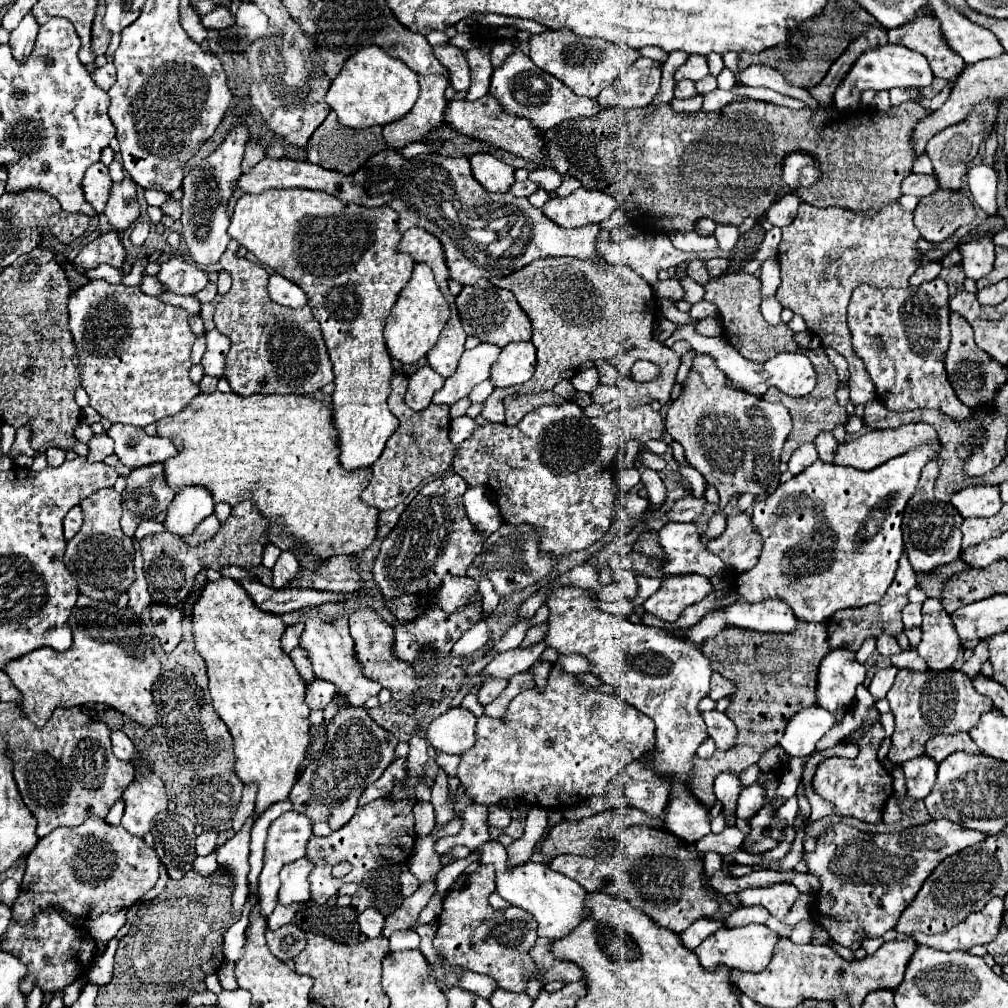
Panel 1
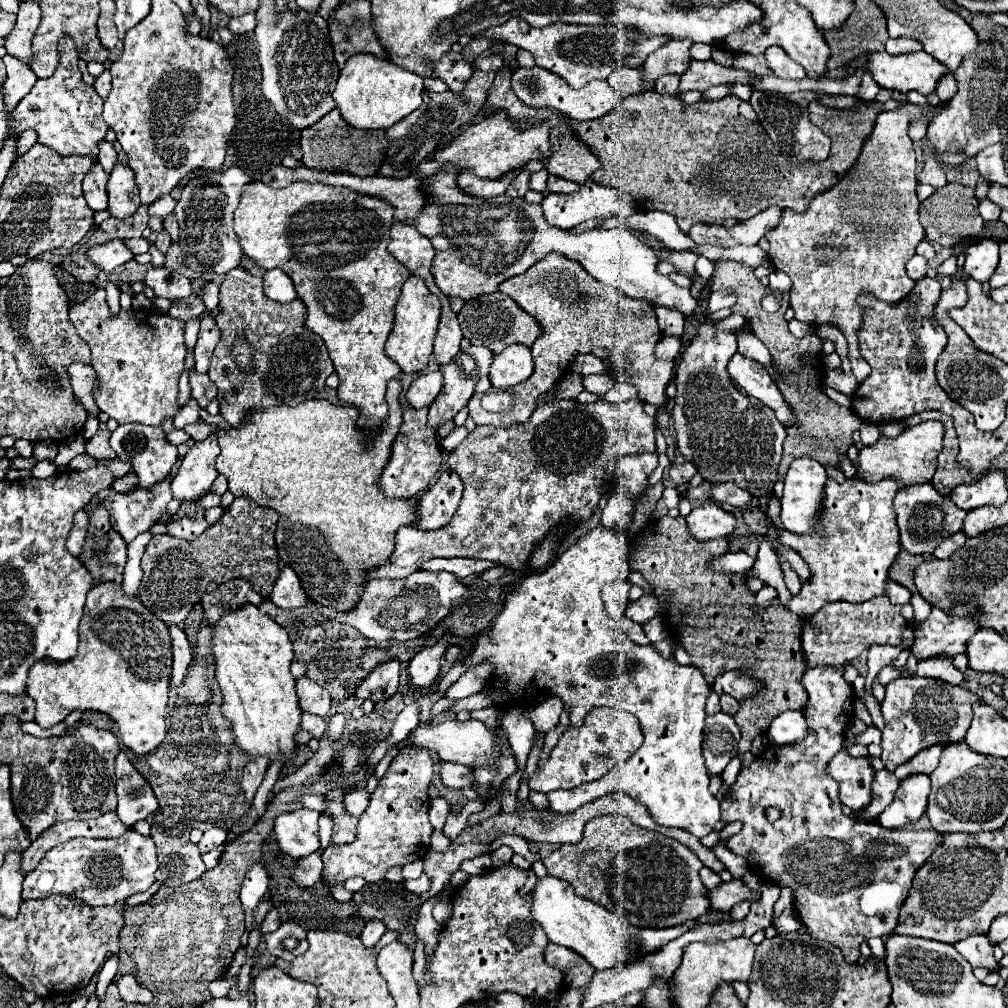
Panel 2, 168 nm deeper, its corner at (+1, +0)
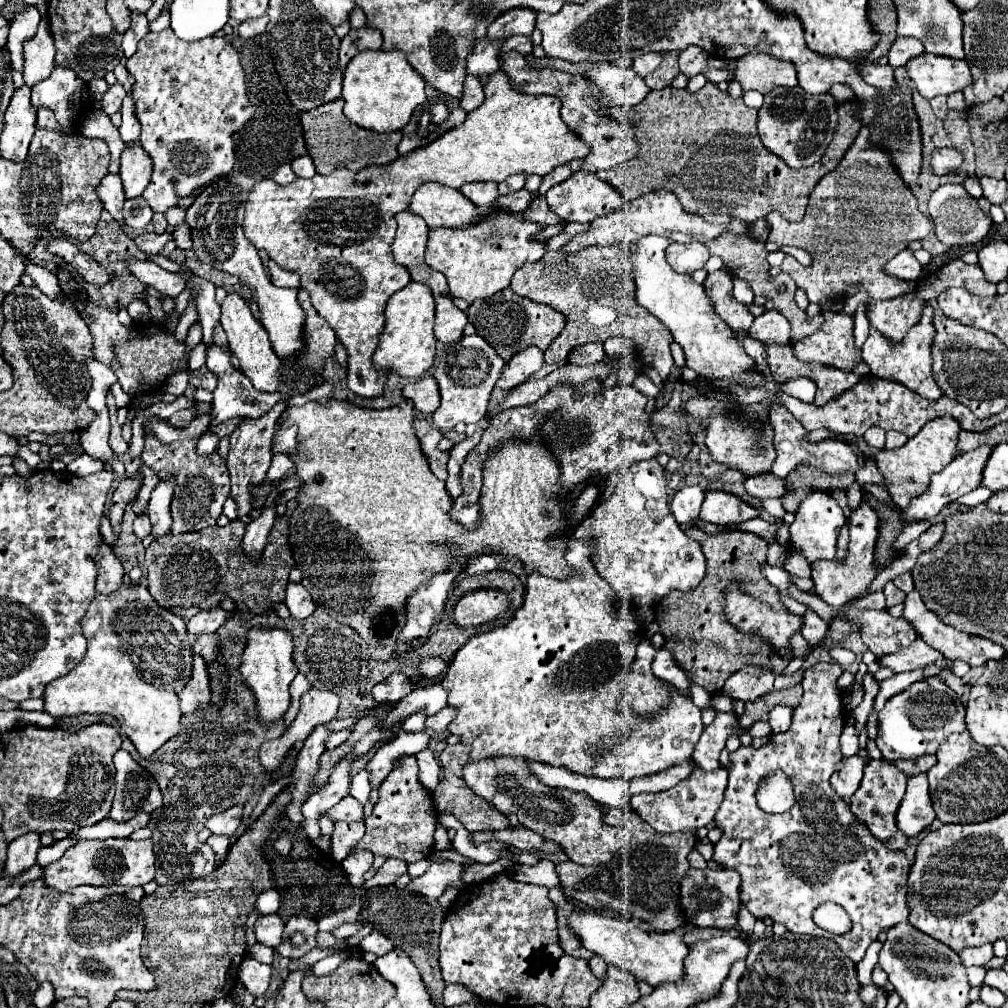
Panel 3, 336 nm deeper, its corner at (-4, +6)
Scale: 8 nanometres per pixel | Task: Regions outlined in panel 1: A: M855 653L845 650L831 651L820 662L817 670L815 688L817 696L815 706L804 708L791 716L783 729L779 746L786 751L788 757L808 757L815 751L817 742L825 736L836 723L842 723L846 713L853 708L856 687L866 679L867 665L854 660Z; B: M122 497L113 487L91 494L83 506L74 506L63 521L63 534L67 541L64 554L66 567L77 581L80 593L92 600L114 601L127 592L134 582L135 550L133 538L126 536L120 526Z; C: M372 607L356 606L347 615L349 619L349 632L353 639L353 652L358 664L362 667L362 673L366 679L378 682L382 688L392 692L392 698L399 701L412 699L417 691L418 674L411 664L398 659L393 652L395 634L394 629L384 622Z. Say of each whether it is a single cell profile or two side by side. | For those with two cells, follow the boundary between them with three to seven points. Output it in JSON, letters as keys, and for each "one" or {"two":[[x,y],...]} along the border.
{"A":{"two":[[815,705],[817,704],[827,710],[836,722]]},"B":{"two":[[83,506],[82,523],[79,530],[67,541]]},"C":"one"}

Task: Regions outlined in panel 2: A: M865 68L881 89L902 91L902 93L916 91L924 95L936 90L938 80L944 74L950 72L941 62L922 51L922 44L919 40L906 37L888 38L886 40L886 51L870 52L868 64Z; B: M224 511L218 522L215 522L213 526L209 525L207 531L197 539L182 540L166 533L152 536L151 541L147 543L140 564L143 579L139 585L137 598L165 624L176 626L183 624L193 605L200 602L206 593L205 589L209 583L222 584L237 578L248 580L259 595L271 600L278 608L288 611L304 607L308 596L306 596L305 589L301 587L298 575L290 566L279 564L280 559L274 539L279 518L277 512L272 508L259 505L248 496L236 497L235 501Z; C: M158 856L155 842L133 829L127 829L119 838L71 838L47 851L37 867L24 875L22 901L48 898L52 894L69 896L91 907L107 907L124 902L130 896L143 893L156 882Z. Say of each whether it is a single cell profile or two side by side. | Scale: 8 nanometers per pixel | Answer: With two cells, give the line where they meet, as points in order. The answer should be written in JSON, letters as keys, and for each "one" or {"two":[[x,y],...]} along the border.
{"A":{"two":[[885,51],[889,54],[921,51]]},"B":{"two":[[281,566],[274,582],[268,598]]},"C":"one"}

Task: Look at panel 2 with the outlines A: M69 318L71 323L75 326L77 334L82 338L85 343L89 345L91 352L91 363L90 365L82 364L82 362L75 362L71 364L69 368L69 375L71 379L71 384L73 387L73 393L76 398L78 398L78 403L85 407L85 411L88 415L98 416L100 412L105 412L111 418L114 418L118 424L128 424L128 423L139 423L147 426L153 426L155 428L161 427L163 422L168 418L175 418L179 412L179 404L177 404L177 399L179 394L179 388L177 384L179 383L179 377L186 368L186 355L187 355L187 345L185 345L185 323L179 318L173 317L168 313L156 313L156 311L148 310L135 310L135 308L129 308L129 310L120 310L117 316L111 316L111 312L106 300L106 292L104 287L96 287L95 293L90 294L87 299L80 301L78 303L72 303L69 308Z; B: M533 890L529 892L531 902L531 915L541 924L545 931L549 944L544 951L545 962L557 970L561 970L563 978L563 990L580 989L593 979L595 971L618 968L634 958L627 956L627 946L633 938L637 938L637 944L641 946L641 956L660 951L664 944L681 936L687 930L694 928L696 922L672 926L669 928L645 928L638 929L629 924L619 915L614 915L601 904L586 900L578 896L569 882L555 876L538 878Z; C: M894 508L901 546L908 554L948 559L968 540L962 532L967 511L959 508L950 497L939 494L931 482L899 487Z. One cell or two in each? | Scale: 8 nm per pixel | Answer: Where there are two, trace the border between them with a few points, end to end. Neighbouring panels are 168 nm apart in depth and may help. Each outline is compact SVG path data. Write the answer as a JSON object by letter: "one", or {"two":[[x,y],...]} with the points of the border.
{"A":{"two":[[90,364],[97,381],[91,394],[96,407],[100,411]]},"B":{"two":[[549,942],[559,943],[575,951],[595,970]]},"C":{"two":[[961,531],[956,531],[947,536],[932,551],[932,555]]}}

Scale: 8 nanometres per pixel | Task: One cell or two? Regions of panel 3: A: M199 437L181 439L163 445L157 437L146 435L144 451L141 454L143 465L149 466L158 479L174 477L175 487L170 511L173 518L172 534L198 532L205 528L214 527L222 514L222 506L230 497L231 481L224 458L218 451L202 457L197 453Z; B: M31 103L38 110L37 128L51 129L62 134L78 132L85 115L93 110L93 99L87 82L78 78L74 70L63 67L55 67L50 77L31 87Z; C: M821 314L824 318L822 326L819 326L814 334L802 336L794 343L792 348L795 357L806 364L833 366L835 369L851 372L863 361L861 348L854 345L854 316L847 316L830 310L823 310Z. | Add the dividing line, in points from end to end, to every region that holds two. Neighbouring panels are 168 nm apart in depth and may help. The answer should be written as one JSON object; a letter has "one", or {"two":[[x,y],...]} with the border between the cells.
{"A":"one","B":{"two":[[38,110],[41,106],[48,107],[58,122],[59,130]]},"C":"one"}

